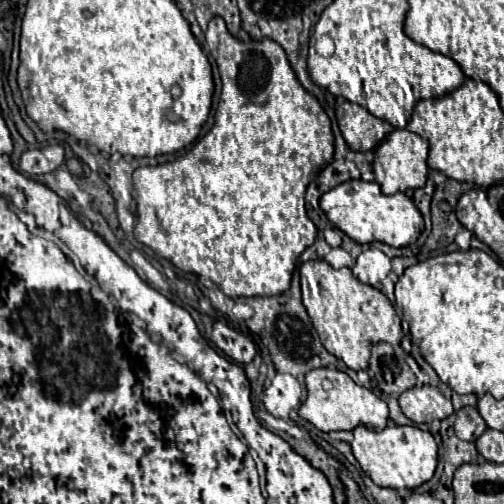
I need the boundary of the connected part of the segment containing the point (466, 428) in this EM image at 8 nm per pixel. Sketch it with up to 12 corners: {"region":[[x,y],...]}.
{"region":[[476,407],[456,413],[454,431],[464,441],[476,441],[488,429]]}

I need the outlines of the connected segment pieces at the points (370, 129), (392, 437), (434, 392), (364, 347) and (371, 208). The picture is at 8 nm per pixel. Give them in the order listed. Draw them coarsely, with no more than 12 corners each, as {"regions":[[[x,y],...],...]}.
{"regions":[[[362,105],[336,107],[352,151],[374,149],[394,127]],[[354,429],[350,443],[380,487],[416,489],[432,479],[430,431]],[[432,385],[400,395],[402,413],[416,425],[446,419],[452,403]],[[324,259],[300,267],[322,345],[368,369],[402,339],[384,293]],[[346,181],[319,206],[352,241],[416,243],[424,221],[404,193]]]}

